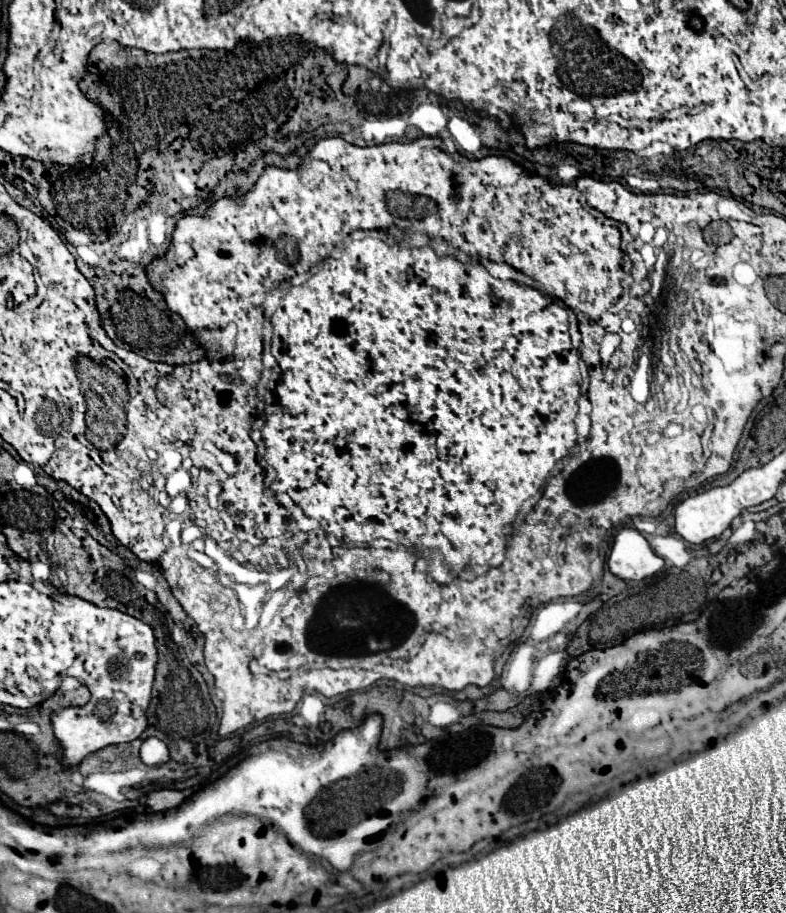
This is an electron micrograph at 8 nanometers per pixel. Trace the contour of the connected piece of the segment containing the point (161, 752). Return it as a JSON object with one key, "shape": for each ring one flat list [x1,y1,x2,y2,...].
{"shape":[[148,737,142,743,141,761,148,766,163,765,169,761,169,749,156,737]]}

